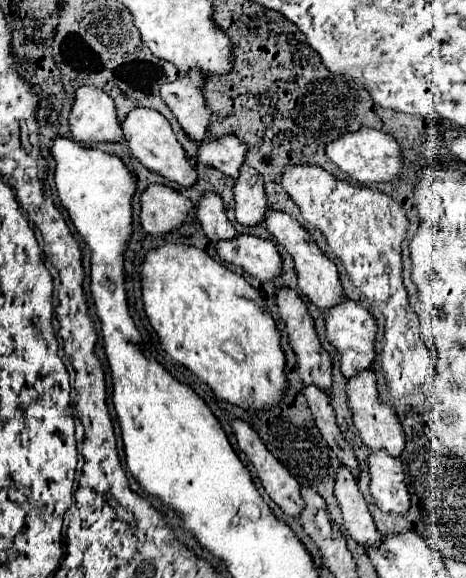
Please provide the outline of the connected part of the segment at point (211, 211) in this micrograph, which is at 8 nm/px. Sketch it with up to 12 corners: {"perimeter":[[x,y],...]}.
{"perimeter":[[202,193],[196,217],[208,239],[236,237],[220,195]]}

